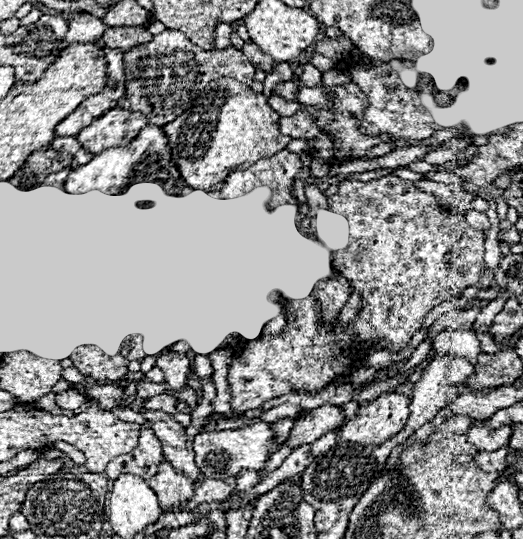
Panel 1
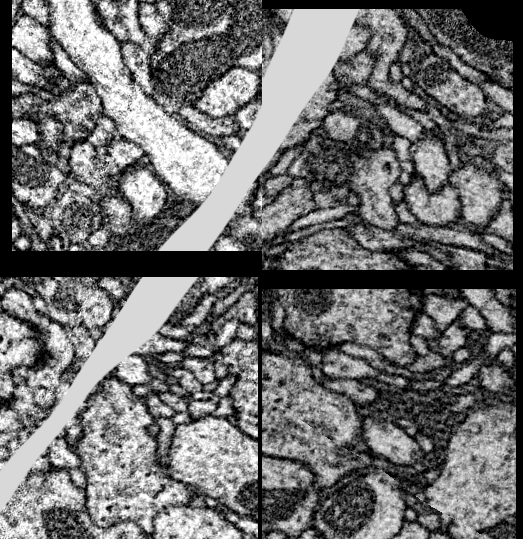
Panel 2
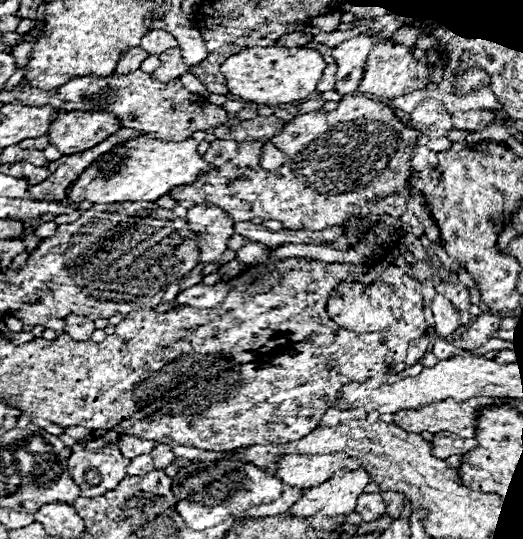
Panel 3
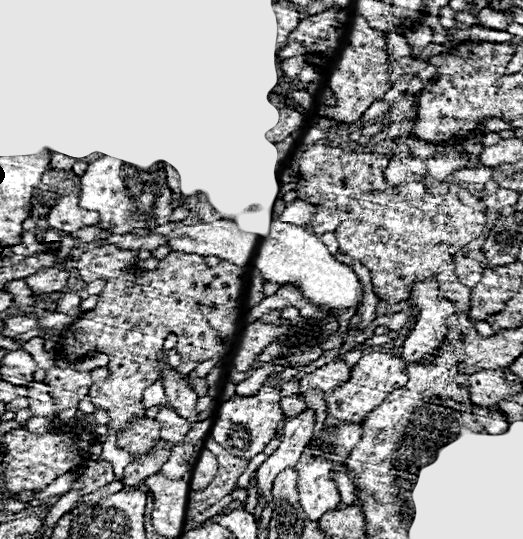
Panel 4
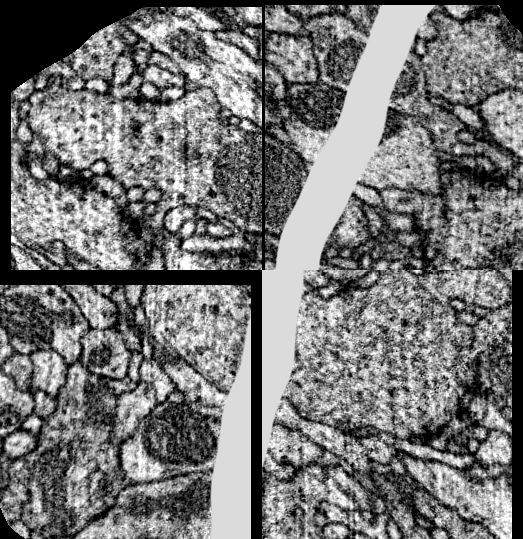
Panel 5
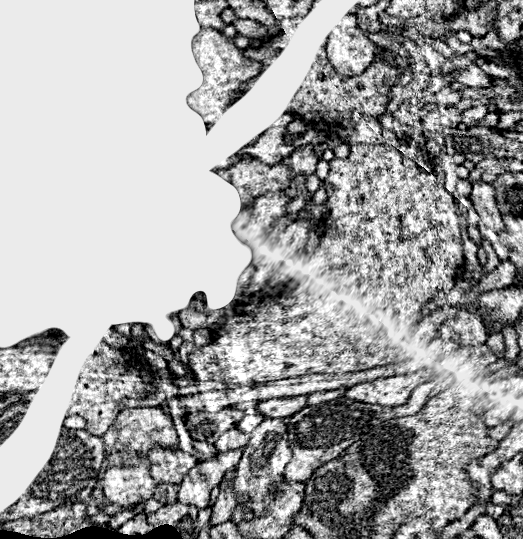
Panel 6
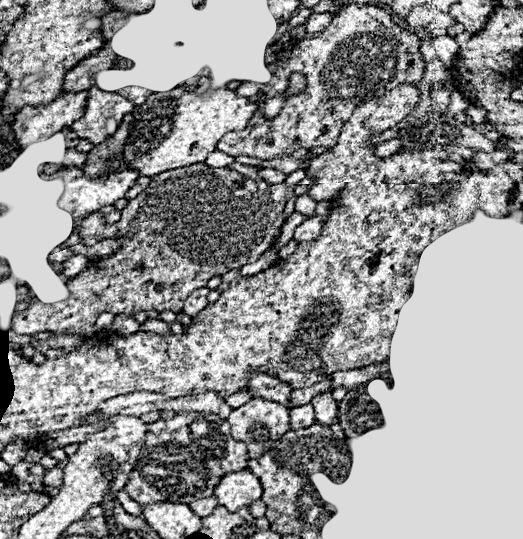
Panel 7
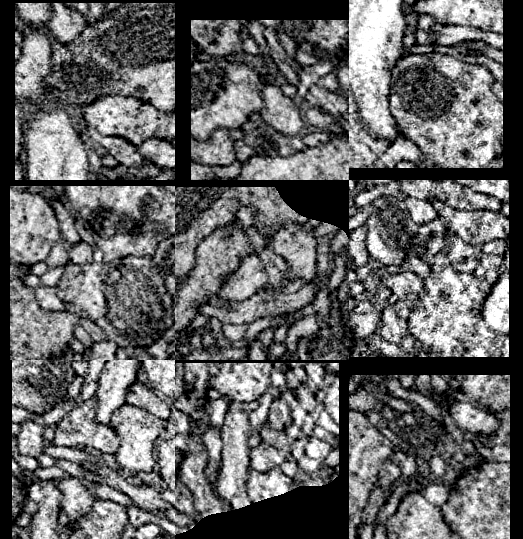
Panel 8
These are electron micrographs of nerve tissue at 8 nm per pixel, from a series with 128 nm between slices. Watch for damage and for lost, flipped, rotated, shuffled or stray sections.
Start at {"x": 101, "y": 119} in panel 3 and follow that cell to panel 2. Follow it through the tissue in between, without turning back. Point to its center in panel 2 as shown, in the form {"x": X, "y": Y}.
{"x": 412, "y": 534}

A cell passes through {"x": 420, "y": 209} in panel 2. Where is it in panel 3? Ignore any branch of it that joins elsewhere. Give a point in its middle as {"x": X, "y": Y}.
{"x": 61, "y": 521}

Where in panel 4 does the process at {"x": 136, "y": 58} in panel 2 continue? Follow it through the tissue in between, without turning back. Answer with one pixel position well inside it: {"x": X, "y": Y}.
{"x": 489, "y": 387}

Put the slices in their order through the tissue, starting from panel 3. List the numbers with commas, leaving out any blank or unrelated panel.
3, 7, 5, 6, 1, 4, 8, 2

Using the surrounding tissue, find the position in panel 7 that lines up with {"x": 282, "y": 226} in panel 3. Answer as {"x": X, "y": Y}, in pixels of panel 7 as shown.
{"x": 318, "y": 153}

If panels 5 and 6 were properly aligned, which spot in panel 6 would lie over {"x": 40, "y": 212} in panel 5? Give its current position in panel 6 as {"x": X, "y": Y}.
{"x": 40, "y": 358}

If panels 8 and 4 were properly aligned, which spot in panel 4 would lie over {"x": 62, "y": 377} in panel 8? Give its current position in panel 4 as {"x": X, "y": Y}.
{"x": 238, "y": 443}

